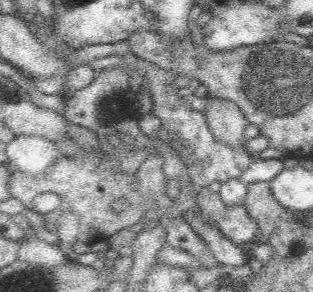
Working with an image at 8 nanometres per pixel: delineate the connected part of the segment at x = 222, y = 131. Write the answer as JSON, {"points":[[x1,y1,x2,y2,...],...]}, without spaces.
{"points":[[209,97,205,99,211,101,203,112,214,137,231,148,244,149,246,139,243,134,248,122,243,112,232,101]]}

